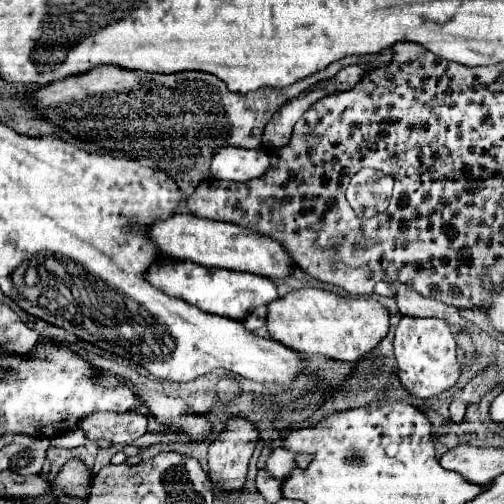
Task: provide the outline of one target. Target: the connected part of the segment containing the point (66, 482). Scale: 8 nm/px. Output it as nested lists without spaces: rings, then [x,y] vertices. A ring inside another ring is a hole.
[[[71,459],[63,469],[61,469],[61,477],[59,477],[59,487],[67,493],[73,493],[81,499],[85,499],[87,495],[87,483],[89,479],[89,469],[79,461],[79,459]]]

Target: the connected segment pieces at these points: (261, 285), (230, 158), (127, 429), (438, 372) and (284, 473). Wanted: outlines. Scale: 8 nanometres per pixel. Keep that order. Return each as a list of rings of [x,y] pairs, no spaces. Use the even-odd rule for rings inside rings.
[[[167,261],[161,265],[153,265],[145,279],[155,285],[157,289],[181,297],[191,305],[197,305],[203,311],[209,313],[221,313],[233,319],[243,321],[247,315],[253,313],[259,305],[269,305],[279,297],[277,285],[269,277],[253,275],[253,273],[239,273],[239,271],[229,271],[221,267],[203,267],[193,261]]]
[[[229,147],[229,149],[221,149],[221,153],[213,157],[211,177],[243,183],[243,181],[263,177],[267,169],[269,169],[267,149]]]
[[[99,411],[81,419],[79,429],[89,441],[105,439],[111,443],[131,445],[147,432],[147,417],[135,411],[125,411],[125,413]]]
[[[409,319],[395,331],[395,357],[399,363],[399,379],[403,389],[417,399],[431,399],[451,389],[461,375],[461,365],[455,357],[455,337],[445,321],[439,319]]]
[[[275,449],[269,455],[269,459],[265,463],[265,469],[271,471],[279,481],[285,481],[285,477],[289,477],[297,467],[307,469],[309,461],[313,461],[311,455],[293,453],[293,451],[287,451],[287,449]]]

